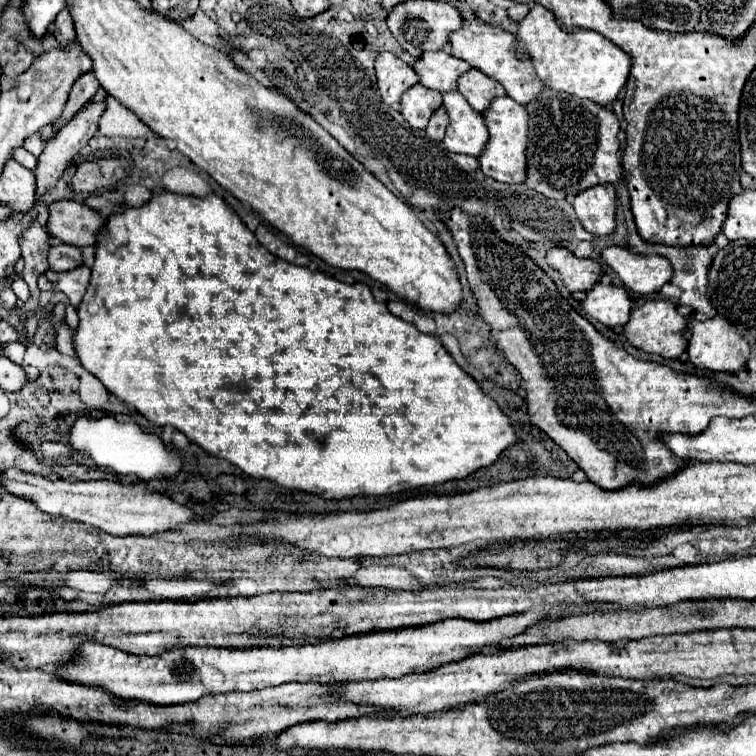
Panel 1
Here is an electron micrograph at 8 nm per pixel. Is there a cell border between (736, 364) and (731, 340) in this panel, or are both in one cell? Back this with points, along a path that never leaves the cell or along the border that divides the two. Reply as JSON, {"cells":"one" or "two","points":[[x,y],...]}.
{"cells":"one","points":[[733,352]]}

